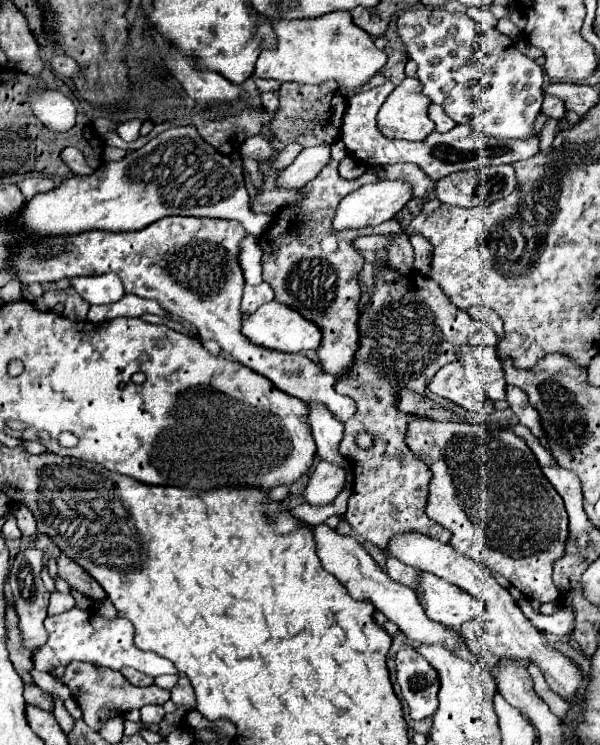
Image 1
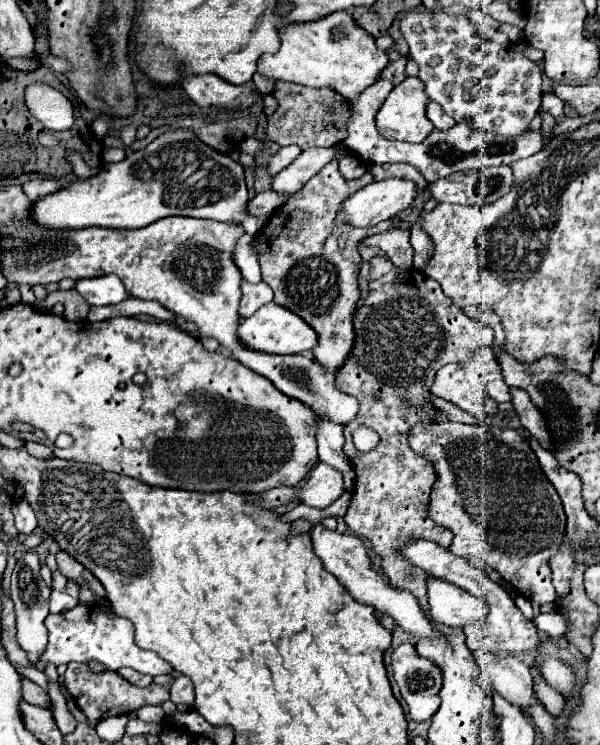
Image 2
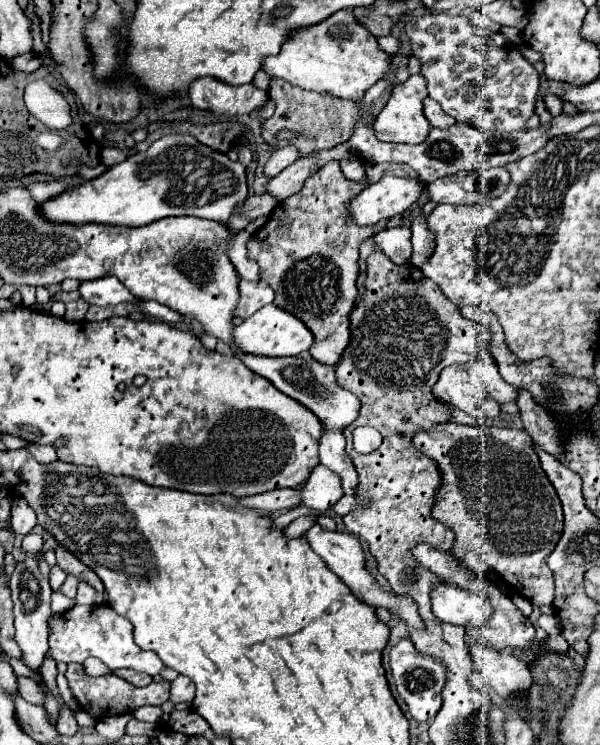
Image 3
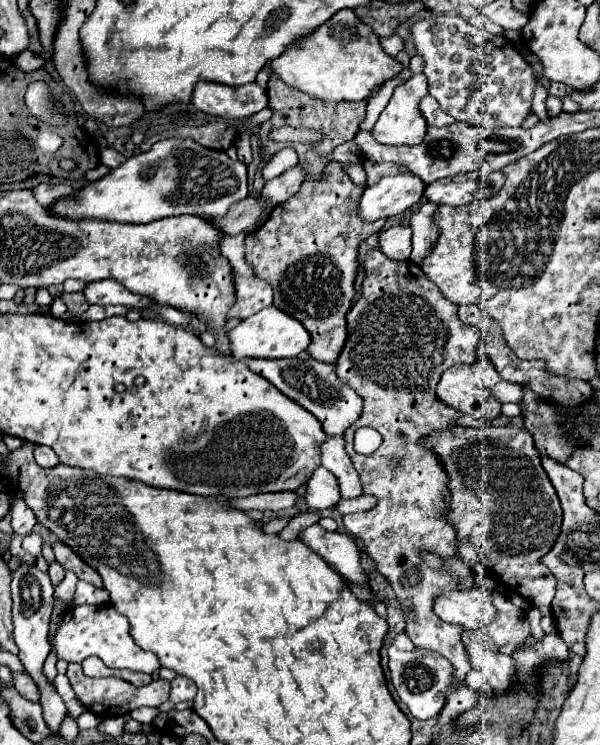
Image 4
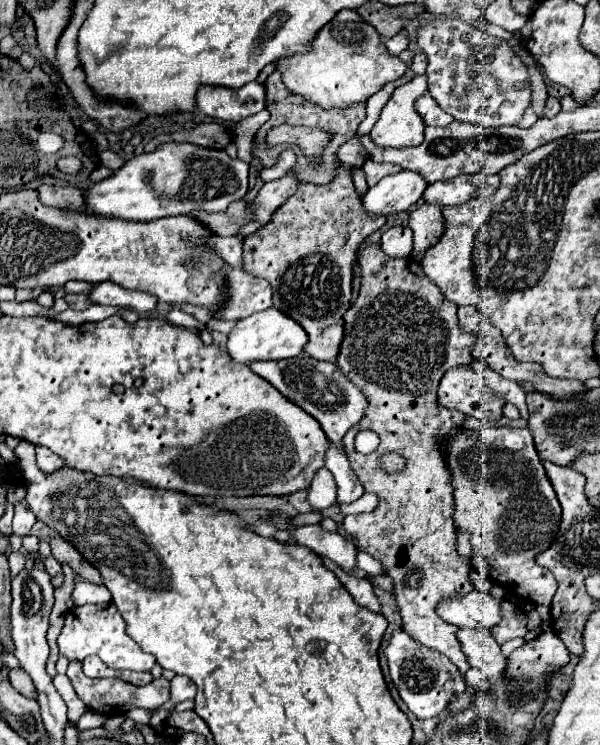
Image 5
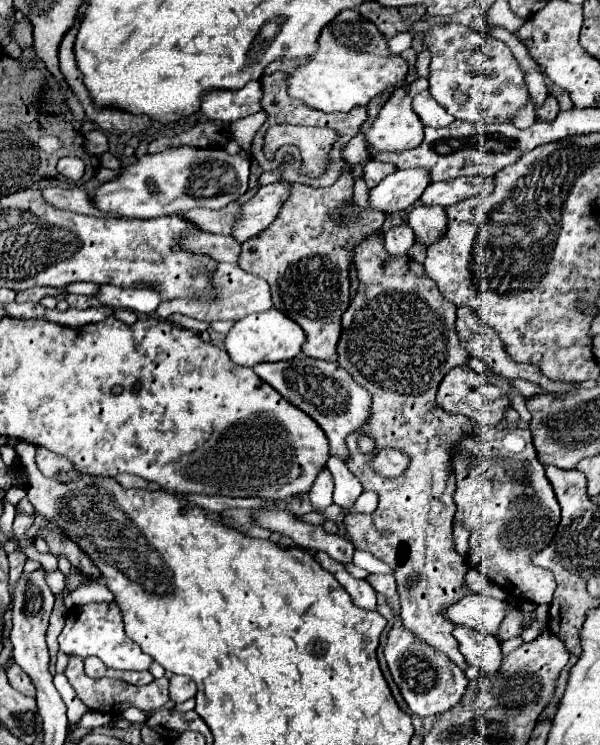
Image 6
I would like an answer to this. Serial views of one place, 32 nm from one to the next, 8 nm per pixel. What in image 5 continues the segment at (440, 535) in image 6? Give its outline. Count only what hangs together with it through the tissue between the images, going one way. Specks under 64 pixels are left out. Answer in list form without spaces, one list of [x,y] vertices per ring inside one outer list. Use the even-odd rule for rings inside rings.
[[[378,244],[374,246],[368,246],[362,254],[358,254],[358,266],[362,268],[362,286],[360,286],[360,294],[356,298],[356,302],[350,306],[350,310],[344,314],[344,342],[340,346],[340,354],[338,354],[338,370],[344,372],[344,376],[348,376],[348,380],[352,380],[352,384],[356,384],[356,388],[360,388],[364,392],[364,396],[368,396],[368,408],[364,412],[364,420],[360,420],[360,424],[356,424],[354,430],[350,430],[346,436],[344,436],[344,450],[348,454],[348,460],[352,464],[352,470],[356,472],[356,476],[360,478],[362,486],[366,492],[372,492],[378,496],[378,506],[368,512],[368,514],[350,514],[344,518],[344,528],[346,532],[354,538],[356,546],[364,552],[368,552],[372,558],[376,558],[378,562],[382,562],[384,566],[384,574],[388,574],[392,580],[394,580],[394,594],[396,594],[396,600],[398,600],[398,606],[400,606],[400,612],[402,612],[402,622],[404,622],[404,632],[408,632],[408,636],[412,636],[412,640],[416,640],[418,644],[426,646],[426,648],[432,648],[436,652],[442,652],[444,656],[450,658],[452,664],[456,664],[456,668],[460,670],[460,674],[464,676],[468,670],[470,670],[470,664],[468,664],[468,658],[464,656],[464,652],[460,650],[460,640],[456,636],[458,628],[454,624],[448,624],[444,622],[438,614],[436,614],[436,604],[446,598],[446,596],[452,596],[452,594],[466,594],[474,588],[472,584],[472,578],[468,576],[468,570],[470,570],[470,562],[466,558],[462,558],[458,552],[456,552],[456,528],[452,524],[452,512],[454,512],[454,502],[452,502],[452,484],[450,484],[450,472],[446,468],[446,462],[444,462],[444,454],[440,454],[440,446],[436,446],[436,442],[442,440],[442,436],[448,436],[448,434],[454,434],[460,426],[462,426],[462,420],[464,416],[462,414],[456,414],[448,408],[444,408],[442,404],[438,404],[438,398],[436,398],[436,388],[438,388],[438,382],[440,378],[444,376],[444,372],[452,366],[460,366],[460,364],[470,364],[474,358],[472,358],[472,340],[476,340],[476,332],[460,332],[460,324],[458,324],[458,316],[456,316],[456,310],[458,306],[452,304],[450,300],[446,300],[438,286],[422,272],[420,264],[412,258],[390,258],[386,256]],[[362,428],[368,428],[368,430],[374,430],[378,436],[380,436],[380,446],[376,452],[364,456],[364,454],[358,454],[354,450],[354,436],[358,430]],[[388,452],[396,452],[400,456],[406,458],[406,468],[402,468],[400,472],[384,472],[384,468],[380,468],[380,456],[388,454]]]

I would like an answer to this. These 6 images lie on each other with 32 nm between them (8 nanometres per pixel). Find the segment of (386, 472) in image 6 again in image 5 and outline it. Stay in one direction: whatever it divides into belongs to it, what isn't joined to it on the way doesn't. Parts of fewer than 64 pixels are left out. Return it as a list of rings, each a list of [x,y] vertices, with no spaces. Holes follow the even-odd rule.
[[[386,454],[386,456],[382,456],[382,464],[388,472],[398,472],[400,468],[404,468],[404,458],[396,456],[396,454]]]

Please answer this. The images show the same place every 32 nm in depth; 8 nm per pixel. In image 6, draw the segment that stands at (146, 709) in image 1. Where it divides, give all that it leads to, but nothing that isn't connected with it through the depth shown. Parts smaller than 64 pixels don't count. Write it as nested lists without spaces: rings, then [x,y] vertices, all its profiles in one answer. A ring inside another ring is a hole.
[[[128,708],[128,710],[124,710],[124,712],[120,714],[120,718],[130,720],[130,722],[134,722],[134,724],[146,724],[148,714],[146,714],[144,710],[140,710],[140,708]]]

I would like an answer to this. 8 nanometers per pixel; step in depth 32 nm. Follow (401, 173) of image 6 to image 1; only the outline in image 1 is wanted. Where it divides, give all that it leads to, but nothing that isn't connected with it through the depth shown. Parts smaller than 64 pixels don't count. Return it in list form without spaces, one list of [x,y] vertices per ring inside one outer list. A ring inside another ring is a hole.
[[[380,180],[376,184],[368,184],[368,186],[362,186],[358,188],[356,192],[348,194],[338,210],[336,210],[336,216],[334,216],[334,222],[332,222],[332,228],[334,230],[358,230],[358,228],[366,228],[366,226],[378,226],[386,220],[390,220],[396,212],[400,212],[406,202],[412,198],[412,192],[410,192],[410,186],[404,184],[404,182],[392,182],[392,180]]]

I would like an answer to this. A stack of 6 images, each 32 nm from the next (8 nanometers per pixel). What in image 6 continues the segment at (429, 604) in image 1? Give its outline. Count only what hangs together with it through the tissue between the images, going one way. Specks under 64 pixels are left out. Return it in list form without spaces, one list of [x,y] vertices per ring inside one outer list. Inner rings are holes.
[[[470,592],[462,600],[444,608],[444,616],[452,624],[468,626],[468,628],[496,636],[498,626],[504,618],[504,602],[482,596],[478,592]]]

